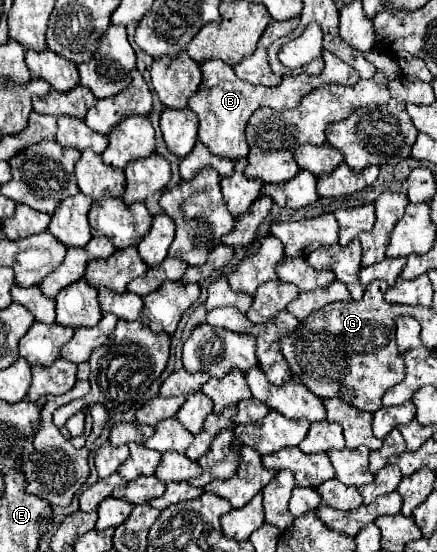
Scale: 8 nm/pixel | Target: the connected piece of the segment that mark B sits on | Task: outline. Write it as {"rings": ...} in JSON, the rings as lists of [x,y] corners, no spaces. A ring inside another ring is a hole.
{"rings":[[[322,50],[324,56],[324,72],[320,76],[308,76],[308,74],[298,74],[298,76],[284,76],[280,86],[268,88],[268,86],[254,86],[250,82],[240,80],[234,70],[218,60],[218,58],[210,58],[204,60],[200,64],[202,68],[202,84],[200,90],[196,94],[190,96],[188,100],[188,108],[192,112],[196,112],[200,126],[198,126],[198,140],[202,144],[206,144],[210,148],[210,152],[214,152],[216,156],[226,156],[230,160],[236,158],[246,158],[248,156],[248,144],[246,144],[246,136],[244,136],[244,128],[250,120],[250,116],[262,108],[262,106],[272,106],[276,110],[288,110],[288,108],[296,108],[304,96],[308,96],[312,90],[326,86],[326,84],[344,84],[344,86],[354,86],[360,76],[358,72],[342,62],[340,58],[336,58],[332,52]]]}

